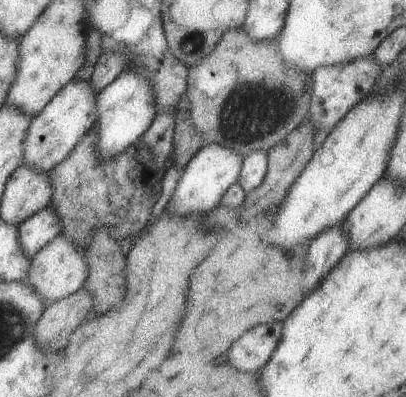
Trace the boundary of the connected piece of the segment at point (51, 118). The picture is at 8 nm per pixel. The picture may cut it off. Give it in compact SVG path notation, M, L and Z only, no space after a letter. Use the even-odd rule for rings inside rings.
M75 78L63 86L32 119L25 140L23 162L39 171L48 172L62 162L97 122L98 93L90 81L82 79Z

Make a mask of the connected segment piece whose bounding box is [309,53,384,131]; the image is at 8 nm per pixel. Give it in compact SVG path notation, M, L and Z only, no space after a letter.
M374 53L355 58L350 62L318 67L312 72L313 85L309 110L312 121L326 128L326 131L332 129L355 104L362 102L363 98L375 90L375 85L382 76L383 70L383 64L378 62Z

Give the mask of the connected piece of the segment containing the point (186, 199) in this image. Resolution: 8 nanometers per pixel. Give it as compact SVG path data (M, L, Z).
M207 142L187 164L186 172L164 211L186 216L188 213L208 213L220 205L226 191L239 182L239 174L246 155L220 143Z

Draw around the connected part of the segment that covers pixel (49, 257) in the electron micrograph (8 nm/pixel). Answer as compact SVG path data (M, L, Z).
M58 235L31 258L31 269L26 281L37 290L41 297L45 298L47 306L74 294L85 286L89 275L89 264L85 252L85 249L79 249L68 237Z

